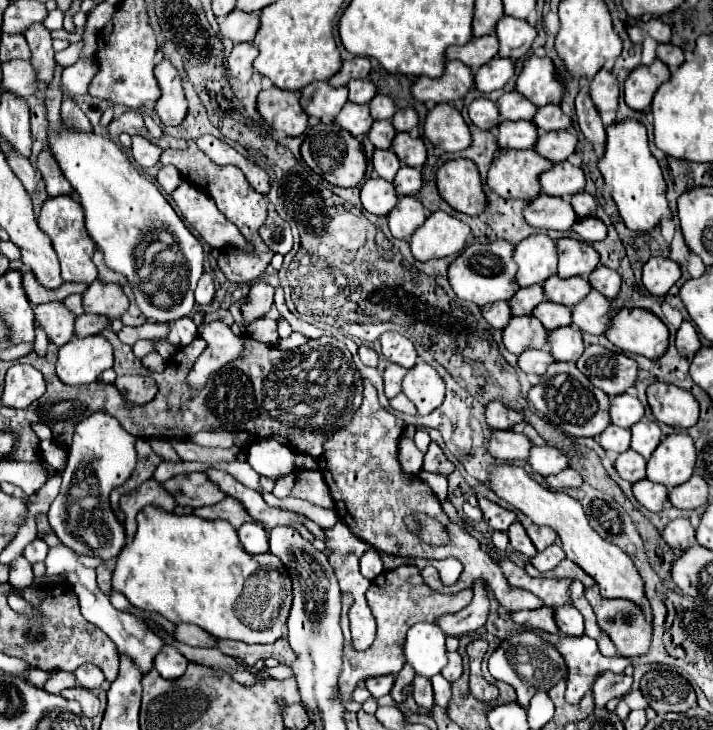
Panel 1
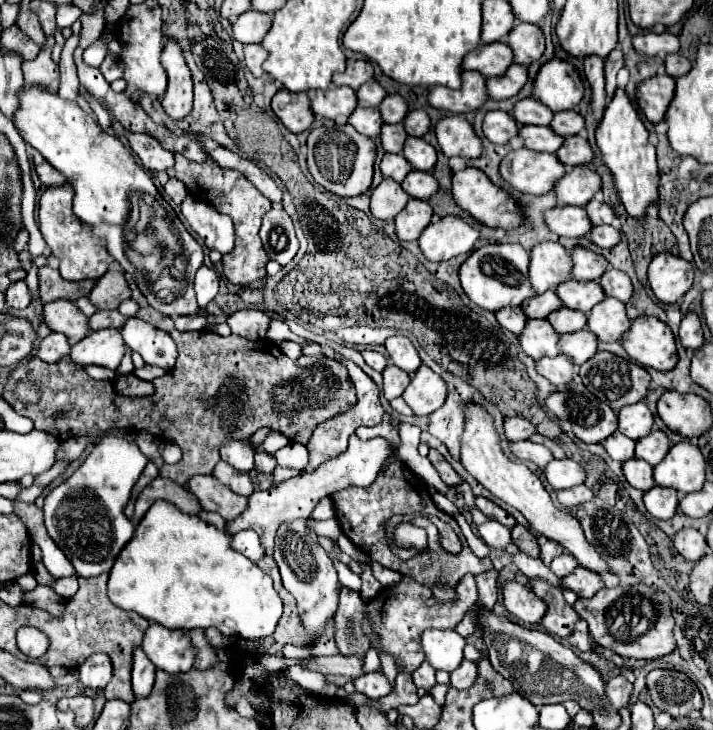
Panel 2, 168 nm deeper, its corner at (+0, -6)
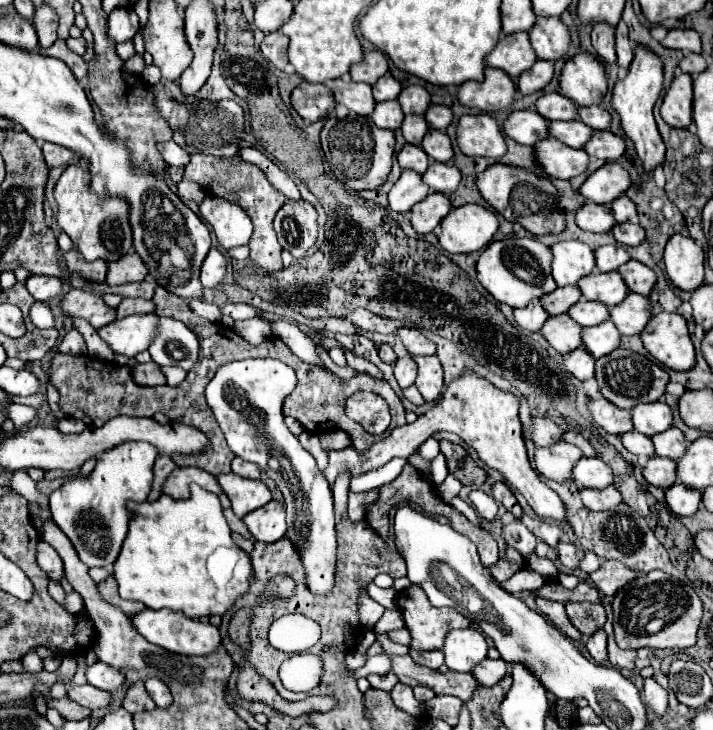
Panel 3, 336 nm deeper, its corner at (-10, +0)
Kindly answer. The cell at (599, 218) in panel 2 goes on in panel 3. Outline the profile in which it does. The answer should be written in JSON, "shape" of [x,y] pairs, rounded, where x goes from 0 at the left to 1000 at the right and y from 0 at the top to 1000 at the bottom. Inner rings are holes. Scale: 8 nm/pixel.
{"shape":[[[870,268],[867,274],[861,274],[858,288],[861,288],[861,296],[864,296],[867,307],[892,301],[892,279],[881,268]]]}

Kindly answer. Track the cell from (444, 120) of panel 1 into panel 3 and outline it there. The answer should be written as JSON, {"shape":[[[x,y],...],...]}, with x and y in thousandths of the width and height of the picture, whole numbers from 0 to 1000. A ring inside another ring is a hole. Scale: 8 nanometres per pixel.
{"shape":[[[687,156],[648,159],[642,167],[642,200],[654,214],[687,214],[704,216],[710,211],[710,195],[698,167]]]}

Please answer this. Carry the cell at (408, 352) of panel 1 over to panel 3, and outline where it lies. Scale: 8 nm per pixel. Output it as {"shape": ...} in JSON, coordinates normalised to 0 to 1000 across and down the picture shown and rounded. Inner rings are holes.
{"shape":[[[561,449],[558,452],[558,460],[561,460],[561,466],[567,468],[567,474],[569,474],[569,479],[575,482],[575,485],[586,485],[586,488],[597,488],[597,485],[609,485],[612,482],[612,471],[609,468],[603,468],[589,452],[583,452],[583,449]]]}

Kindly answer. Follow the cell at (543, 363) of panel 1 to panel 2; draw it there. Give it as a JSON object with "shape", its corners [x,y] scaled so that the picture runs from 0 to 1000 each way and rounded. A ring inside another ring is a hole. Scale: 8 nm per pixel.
{"shape":[[[783,485],[777,490],[752,493],[752,510],[760,512],[763,518],[769,518],[777,529],[794,526],[802,518],[802,504],[805,504],[805,499],[799,499],[791,485]]]}

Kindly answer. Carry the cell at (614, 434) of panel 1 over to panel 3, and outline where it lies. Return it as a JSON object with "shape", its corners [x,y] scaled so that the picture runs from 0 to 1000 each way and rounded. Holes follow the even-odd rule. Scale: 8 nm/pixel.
{"shape":[[[884,589],[884,592],[872,595],[872,605],[875,605],[875,611],[878,611],[886,622],[892,622],[892,625],[898,625],[898,627],[912,627],[912,625],[920,622],[914,603],[912,603],[909,597],[892,592],[892,589]]]}

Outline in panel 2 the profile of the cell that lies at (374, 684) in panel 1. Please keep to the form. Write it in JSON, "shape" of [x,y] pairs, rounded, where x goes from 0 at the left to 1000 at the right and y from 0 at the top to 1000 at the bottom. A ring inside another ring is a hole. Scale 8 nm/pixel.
{"shape":[[[533,918],[499,929],[499,932],[496,932],[496,940],[499,940],[502,948],[508,948],[508,951],[513,951],[513,953],[519,953],[519,956],[541,953],[541,951],[550,945],[547,932],[544,932]]]}

